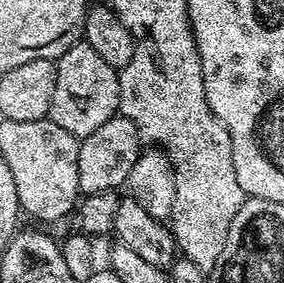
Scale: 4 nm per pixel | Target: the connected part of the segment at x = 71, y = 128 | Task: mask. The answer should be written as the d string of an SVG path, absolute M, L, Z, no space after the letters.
M77 42L55 65L55 85L49 119L70 136L82 138L105 126L119 112L119 72L85 42Z

